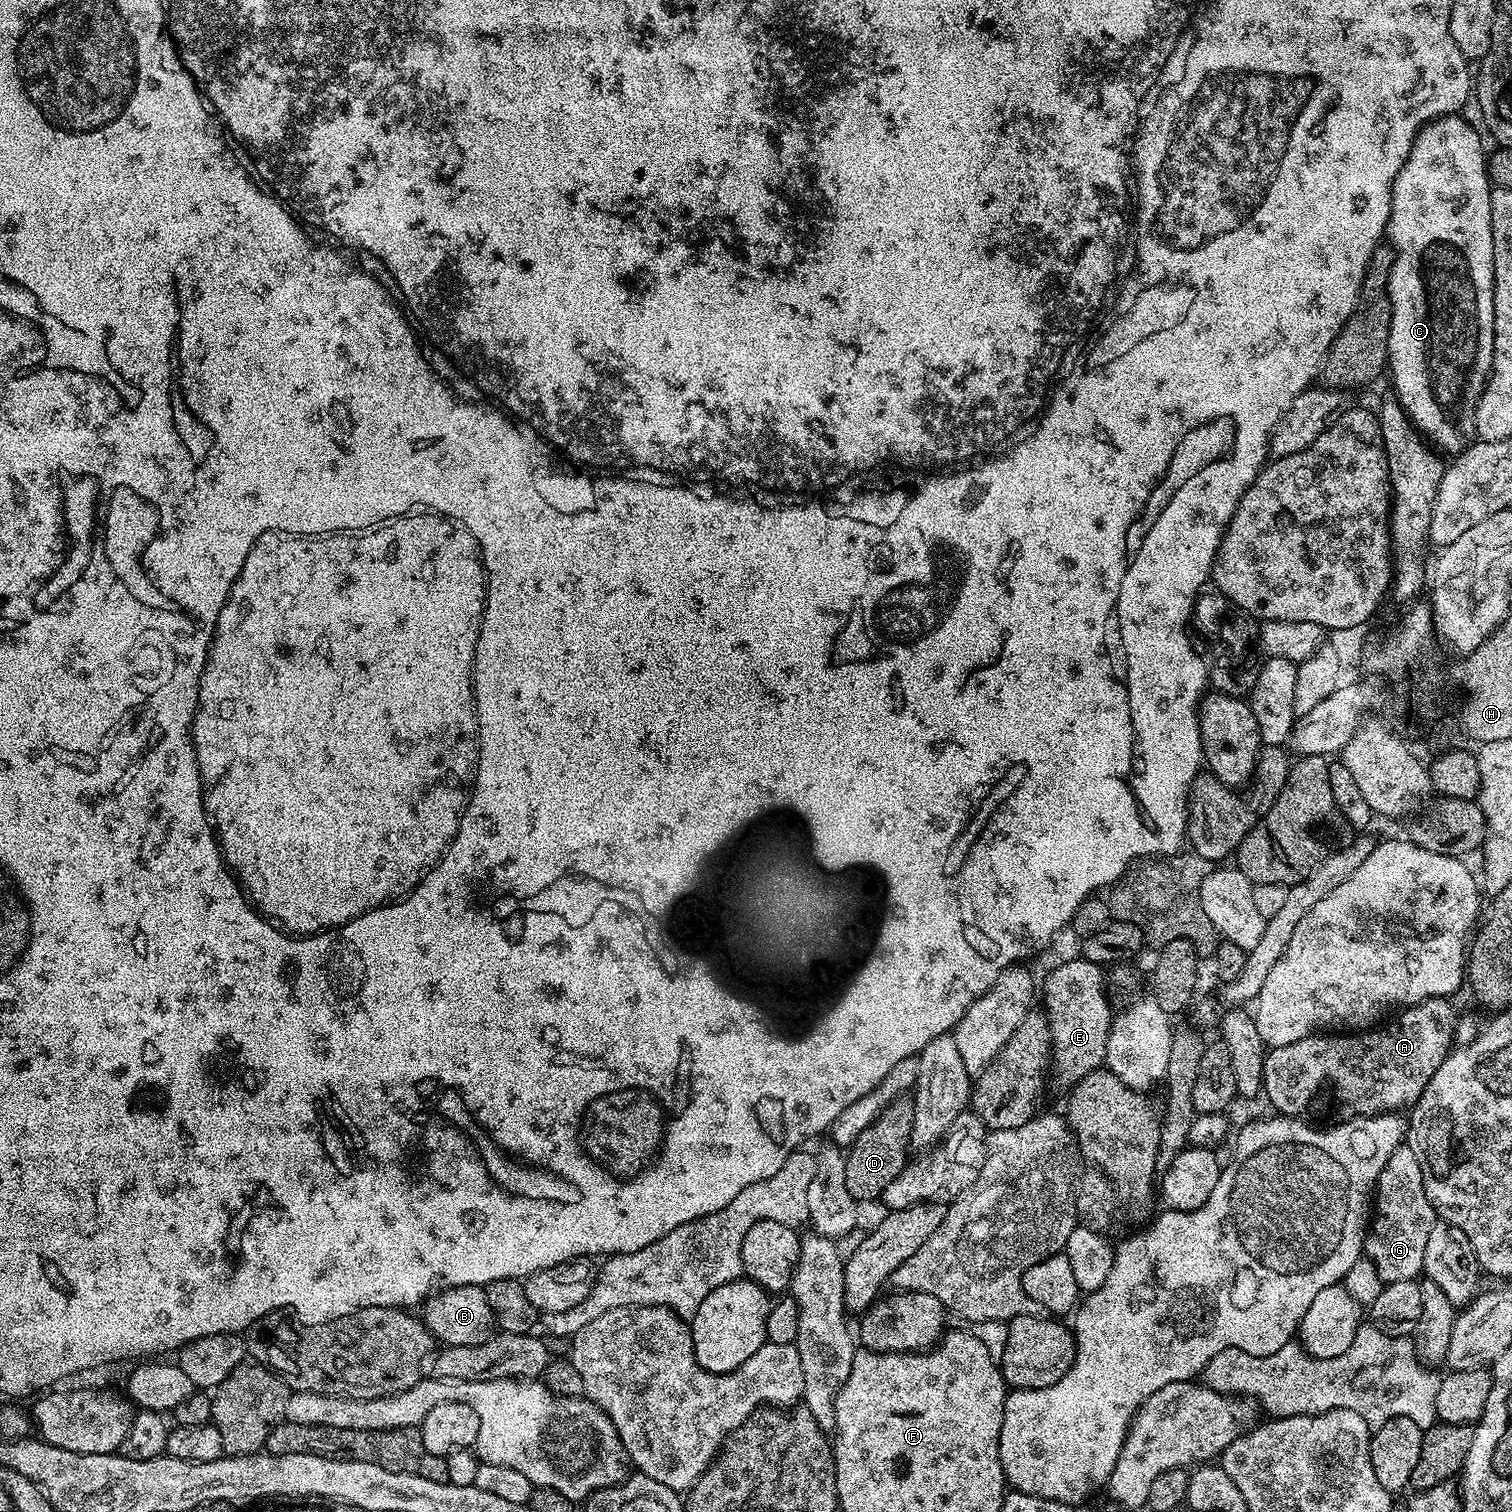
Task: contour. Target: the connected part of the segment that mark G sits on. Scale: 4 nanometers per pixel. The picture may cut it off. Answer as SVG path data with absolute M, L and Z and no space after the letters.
M1401 1146L1394 1150L1394 1154L1390 1154L1390 1158L1386 1162L1386 1166L1382 1166L1382 1174L1376 1180L1374 1189L1374 1211L1370 1216L1370 1227L1364 1237L1363 1255L1378 1270L1381 1281L1384 1284L1390 1282L1402 1282L1403 1280L1415 1280L1423 1273L1424 1259L1426 1258L1426 1238L1430 1238L1430 1226L1436 1223L1438 1217L1436 1212L1430 1206L1430 1198L1426 1198L1426 1186L1422 1186L1422 1166L1418 1166L1418 1157L1414 1155L1414 1150L1407 1146Z

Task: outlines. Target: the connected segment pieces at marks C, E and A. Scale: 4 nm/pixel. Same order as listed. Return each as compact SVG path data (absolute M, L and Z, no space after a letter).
M1463 115L1439 116L1414 138L1410 154L1398 170L1398 178L1392 183L1392 219L1388 221L1387 243L1396 252L1394 270L1390 270L1388 293L1392 303L1392 321L1390 322L1390 342L1388 343L1387 371L1392 372L1394 398L1404 407L1413 428L1433 449L1441 453L1455 454L1464 451L1473 443L1476 435L1474 410L1480 401L1480 395L1488 385L1488 376L1492 373L1492 355L1494 354L1494 234L1492 233L1492 193L1488 179L1488 156L1484 152L1485 137L1476 133L1472 124L1463 120Z
M1075 959L1064 960L1057 968L1050 969L1044 980L1048 987L1046 1015L1052 1035L1050 1068L1055 1083L1057 1080L1064 1090L1071 1089L1087 1072L1105 1063L1108 1035L1114 1019L1114 1008L1108 1005L1110 992L1106 987L1105 969L1086 959Z
M1435 996L1405 1007L1397 1020L1381 1023L1371 1030L1356 1030L1351 1034L1313 1034L1298 1042L1290 1042L1290 1046L1271 1049L1264 1057L1263 1095L1268 1095L1279 1115L1307 1118L1312 1122L1343 1122L1357 1116L1378 1116L1404 1110L1400 1108L1411 1109L1420 1100L1430 1078L1434 1078L1434 1070L1442 1066L1453 1047L1458 1012L1452 1009L1452 1002L1447 996Z

